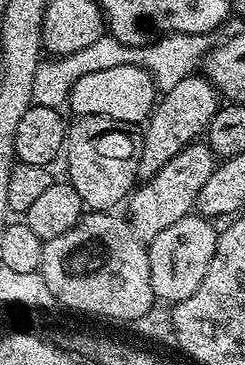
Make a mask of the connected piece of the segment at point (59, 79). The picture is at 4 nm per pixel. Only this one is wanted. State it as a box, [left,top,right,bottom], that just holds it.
[31,33,210,109]

